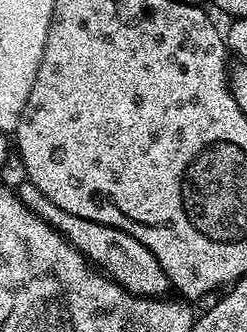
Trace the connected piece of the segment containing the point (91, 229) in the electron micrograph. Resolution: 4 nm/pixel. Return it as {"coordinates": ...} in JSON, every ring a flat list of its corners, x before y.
{"coordinates":[[23,183,23,186,18,186,17,192,21,203,25,203,29,211,33,211,38,217,45,219,45,223,52,225,58,233,62,233,71,246,83,254,96,270,102,271,122,289,128,289,137,297,163,297,166,289,172,288,171,280,165,275,161,263,157,263,153,251,137,243,133,235,117,231,117,227,105,227,101,223,81,219,81,215,69,215,69,211,61,211,57,203,45,199,45,195,41,195,41,191,37,191,33,184]]}

